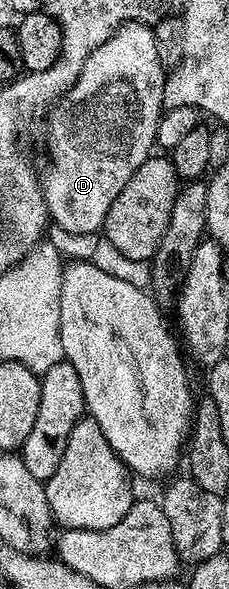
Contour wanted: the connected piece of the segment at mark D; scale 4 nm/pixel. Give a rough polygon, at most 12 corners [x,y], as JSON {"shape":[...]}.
{"shape":[[127,21],[61,98],[49,216],[94,233],[155,152],[168,69]]}

